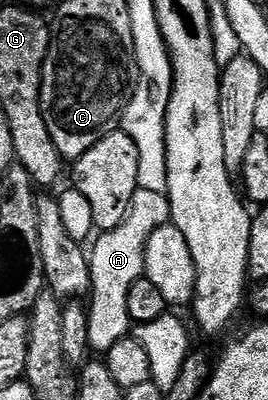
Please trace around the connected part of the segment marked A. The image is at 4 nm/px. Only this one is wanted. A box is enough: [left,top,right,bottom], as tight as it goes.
[88,189,172,351]

